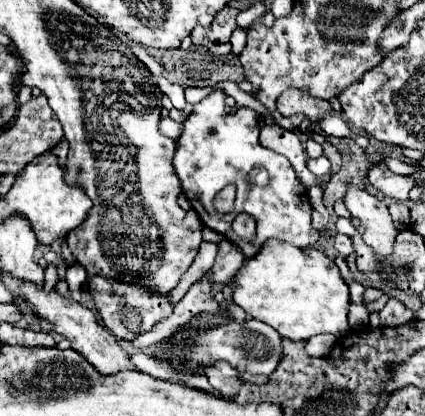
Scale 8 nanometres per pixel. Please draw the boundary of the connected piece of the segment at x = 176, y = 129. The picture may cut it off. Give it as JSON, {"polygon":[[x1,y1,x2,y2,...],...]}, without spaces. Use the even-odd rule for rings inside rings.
{"polygon":[[162,117,160,119,160,132,164,133,166,137,170,137,170,139,178,139,180,135,182,135,182,125,178,123,178,121,174,121,174,119,170,119,170,117]]}

